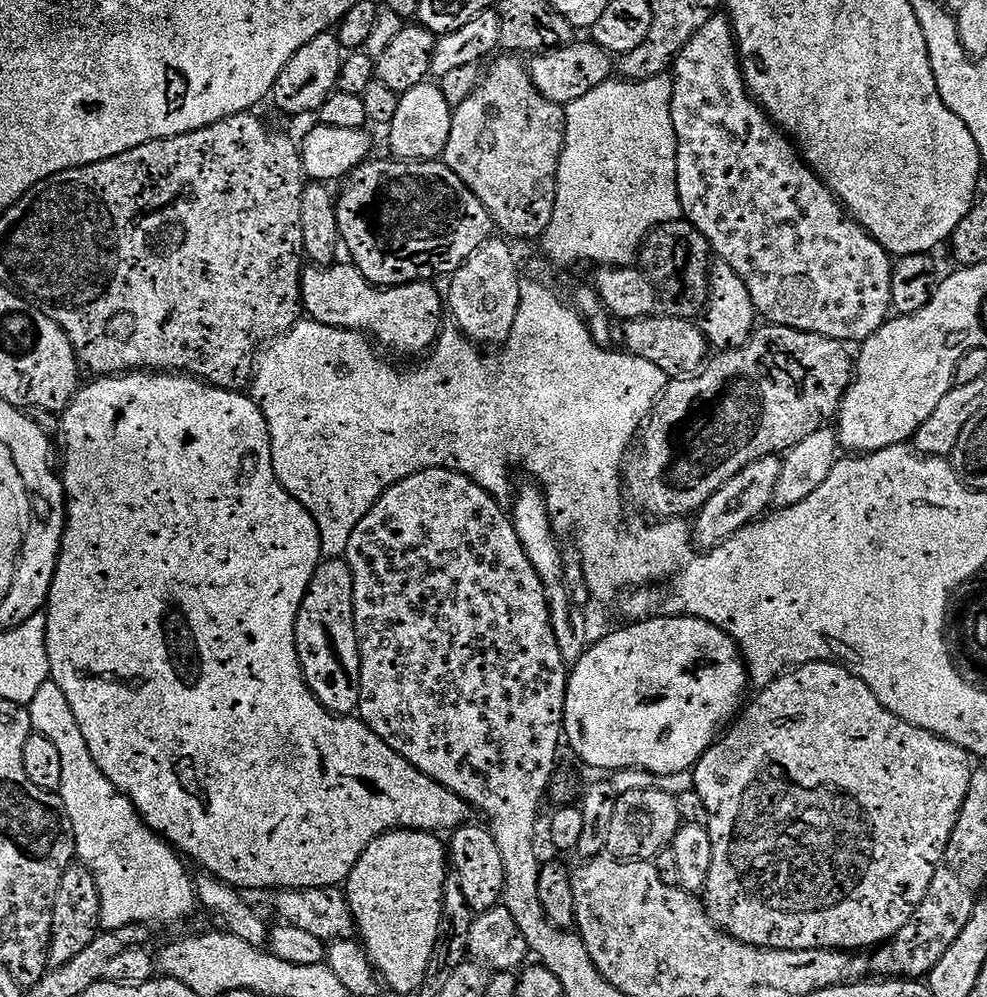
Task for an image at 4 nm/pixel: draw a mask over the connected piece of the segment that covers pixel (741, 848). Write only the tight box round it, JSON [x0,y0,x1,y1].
[694,662,969,952]

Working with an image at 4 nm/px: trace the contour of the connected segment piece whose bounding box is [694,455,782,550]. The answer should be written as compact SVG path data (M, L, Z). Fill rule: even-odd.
M779 455L767 456L742 470L718 494L714 494L694 516L694 544L697 549L711 550L729 540L738 530L761 517L772 504L772 494L780 477L782 460Z

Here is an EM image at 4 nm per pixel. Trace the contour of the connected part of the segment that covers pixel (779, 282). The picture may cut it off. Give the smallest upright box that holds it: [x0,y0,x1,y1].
[671,15,893,342]

